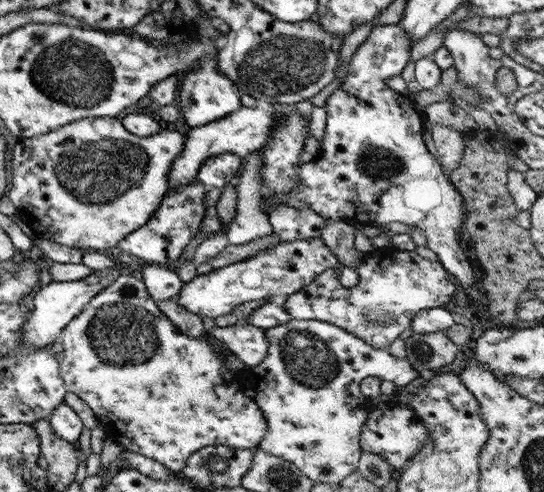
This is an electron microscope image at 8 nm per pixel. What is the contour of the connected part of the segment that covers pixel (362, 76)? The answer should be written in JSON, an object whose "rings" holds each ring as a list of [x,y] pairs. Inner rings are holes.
{"rings":[[[374,25],[368,34],[368,37],[361,43],[356,51],[351,55],[349,62],[349,68],[347,75],[339,83],[339,87],[335,88],[333,93],[329,95],[324,102],[324,109],[326,112],[325,127],[323,128],[323,138],[321,138],[321,146],[318,155],[310,162],[299,164],[297,169],[297,179],[295,179],[295,191],[292,196],[301,200],[313,213],[321,216],[323,219],[331,219],[333,221],[343,221],[351,224],[351,226],[362,224],[370,225],[371,227],[385,227],[386,224],[391,222],[400,222],[404,225],[412,225],[421,231],[425,238],[427,248],[432,250],[436,254],[436,260],[440,262],[440,265],[451,274],[451,279],[459,288],[461,293],[467,296],[467,299],[471,303],[481,310],[487,308],[486,298],[481,290],[480,284],[473,281],[472,268],[470,267],[469,260],[464,255],[462,248],[460,247],[459,240],[457,240],[457,231],[465,231],[465,225],[463,225],[463,202],[461,196],[457,193],[457,190],[451,185],[448,177],[443,176],[441,172],[441,166],[436,158],[433,157],[423,142],[423,116],[416,109],[414,102],[408,95],[397,93],[387,85],[385,85],[385,79],[390,76],[399,75],[405,63],[408,61],[408,51],[410,50],[412,42],[410,41],[408,32],[400,29],[396,25]]]}

